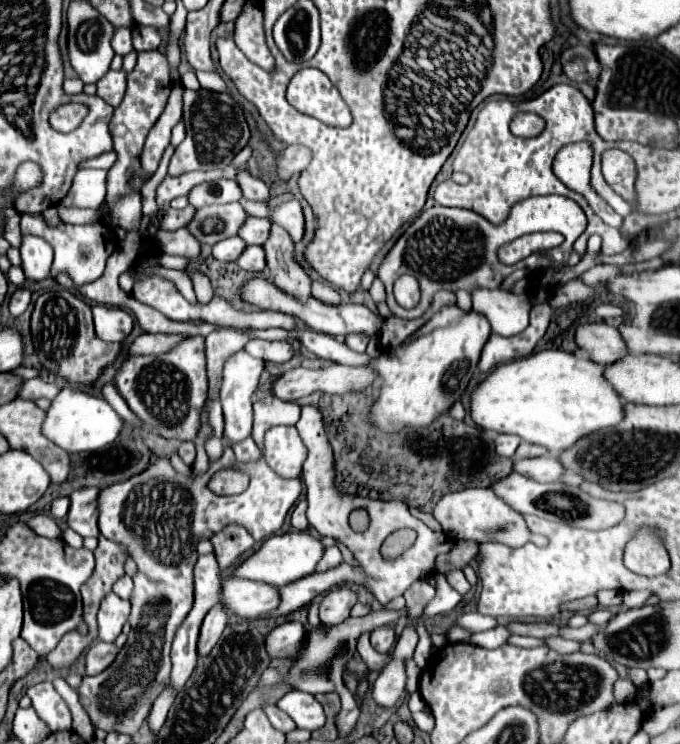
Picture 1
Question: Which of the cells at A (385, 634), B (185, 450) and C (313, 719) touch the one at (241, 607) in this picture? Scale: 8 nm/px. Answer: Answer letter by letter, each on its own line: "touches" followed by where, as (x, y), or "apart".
A: apart
B: apart
C: apart

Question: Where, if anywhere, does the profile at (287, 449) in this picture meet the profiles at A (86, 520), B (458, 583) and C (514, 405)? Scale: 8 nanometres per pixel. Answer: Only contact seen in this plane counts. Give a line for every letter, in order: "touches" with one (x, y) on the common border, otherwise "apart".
A: apart
B: apart
C: apart

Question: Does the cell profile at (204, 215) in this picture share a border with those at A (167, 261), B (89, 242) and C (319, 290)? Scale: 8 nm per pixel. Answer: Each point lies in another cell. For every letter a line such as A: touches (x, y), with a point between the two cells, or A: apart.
A: apart
B: apart
C: apart

